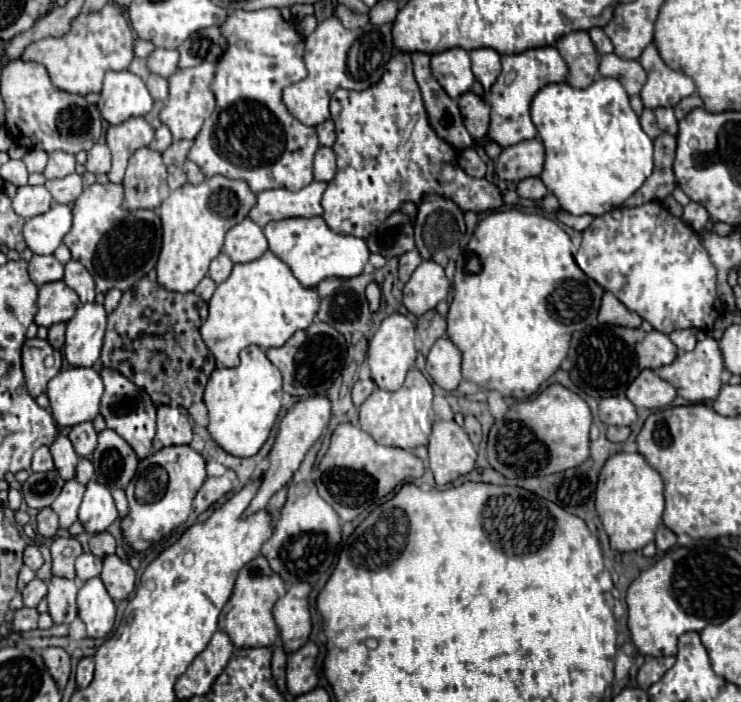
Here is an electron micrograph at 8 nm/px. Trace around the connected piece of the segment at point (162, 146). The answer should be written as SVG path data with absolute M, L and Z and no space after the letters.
M161 125L161 127L155 131L155 139L149 143L149 149L155 149L155 151L163 153L171 143L173 143L171 131L169 131L165 125Z

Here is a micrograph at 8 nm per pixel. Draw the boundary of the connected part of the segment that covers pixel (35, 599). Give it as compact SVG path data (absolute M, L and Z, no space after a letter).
M33 579L25 585L21 595L23 595L23 605L25 607L37 607L37 603L47 595L47 587L41 579Z

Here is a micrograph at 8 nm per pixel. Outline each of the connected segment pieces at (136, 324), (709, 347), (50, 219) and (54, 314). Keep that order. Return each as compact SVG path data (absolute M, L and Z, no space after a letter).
M139 279L129 291L123 293L119 307L107 317L107 333L101 353L101 363L111 369L119 369L125 377L145 389L153 403L171 407L189 407L203 399L203 389L209 375L215 369L215 357L205 347L199 327L207 319L207 303L195 293L173 293L155 281Z
M705 335L697 341L695 349L689 351L689 353L679 353L675 357L673 363L657 369L659 377L663 377L667 383L675 385L677 393L691 401L691 403L701 403L701 401L711 401L717 397L719 389L721 389L721 373L723 373L723 359L721 359L721 353L719 353L719 345L717 341L711 337L711 335Z
M53 203L43 215L25 221L23 235L27 247L37 255L51 255L63 241L65 233L71 229L71 209L69 205Z
M53 281L45 283L39 287L37 295L37 315L35 323L39 327L51 327L55 323L67 323L77 307L79 307L79 297L73 289L63 285L63 281Z

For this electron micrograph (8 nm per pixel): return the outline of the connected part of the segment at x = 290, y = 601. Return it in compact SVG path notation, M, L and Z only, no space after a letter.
M291 585L289 591L273 605L273 617L283 641L285 653L297 651L311 633L311 615L307 595L311 585Z

